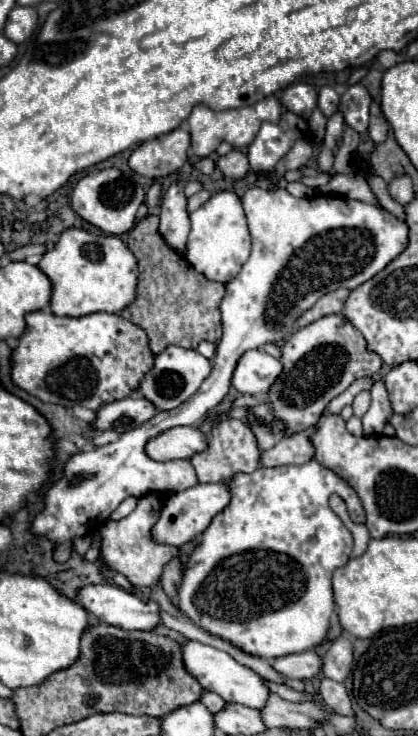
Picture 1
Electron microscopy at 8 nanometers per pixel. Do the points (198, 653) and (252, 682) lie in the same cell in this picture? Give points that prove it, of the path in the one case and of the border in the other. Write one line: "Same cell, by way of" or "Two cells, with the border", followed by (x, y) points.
Same cell, by way of (228, 675)

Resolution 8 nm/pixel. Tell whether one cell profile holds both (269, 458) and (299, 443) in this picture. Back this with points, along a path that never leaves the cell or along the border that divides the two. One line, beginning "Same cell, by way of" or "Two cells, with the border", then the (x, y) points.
Same cell, by way of (290, 442)

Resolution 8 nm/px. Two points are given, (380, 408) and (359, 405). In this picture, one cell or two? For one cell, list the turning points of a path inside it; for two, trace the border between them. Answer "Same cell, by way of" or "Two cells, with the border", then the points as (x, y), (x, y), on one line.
Two cells, with the border (362, 418), (365, 416), (365, 413), (367, 413), (372, 403), (370, 390)

